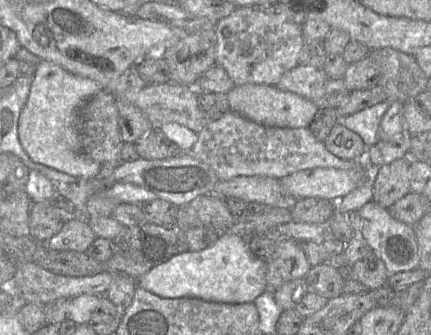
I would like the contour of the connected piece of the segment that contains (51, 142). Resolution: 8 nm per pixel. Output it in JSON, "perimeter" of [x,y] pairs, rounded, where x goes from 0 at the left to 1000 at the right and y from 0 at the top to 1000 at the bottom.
{"perimeter":[[[95,179],[77,221],[70,275],[42,364],[44,421],[67,472],[181,534],[220,528],[234,487],[190,454],[186,325],[200,299],[234,269],[241,266],[225,242]]]}

